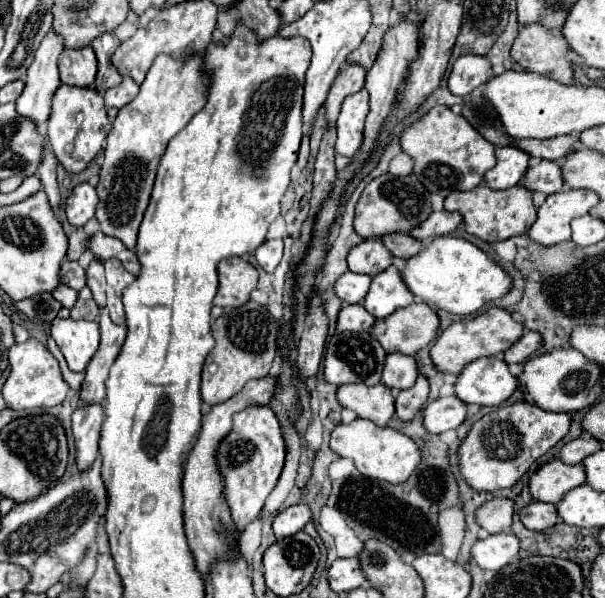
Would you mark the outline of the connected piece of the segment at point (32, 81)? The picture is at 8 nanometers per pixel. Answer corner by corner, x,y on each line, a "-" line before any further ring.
48,32
36,50
36,58
26,74
26,86
20,98
16,100
16,110
20,116
28,116
36,120
36,124
44,124
50,112
52,92
60,86
58,78
58,56
64,50
64,40
56,32

